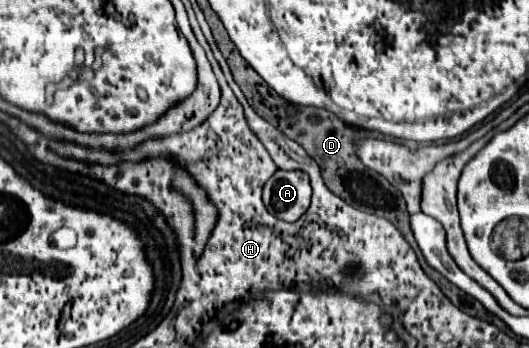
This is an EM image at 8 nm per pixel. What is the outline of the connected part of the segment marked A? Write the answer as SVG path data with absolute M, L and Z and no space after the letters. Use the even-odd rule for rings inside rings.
M277 170L263 188L263 202L267 210L285 220L299 220L311 204L311 184L305 172Z

